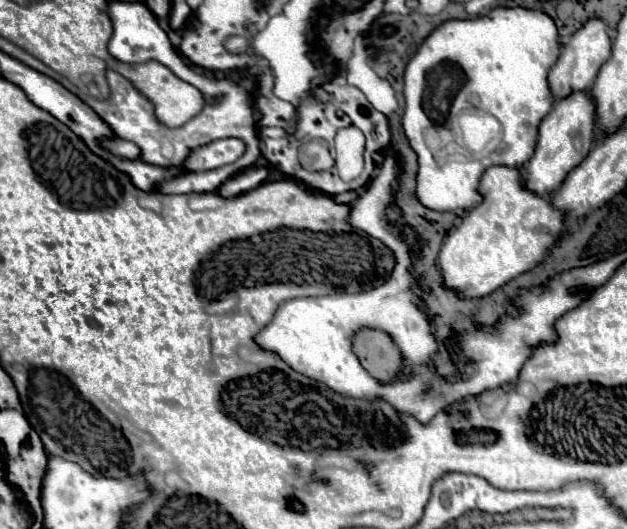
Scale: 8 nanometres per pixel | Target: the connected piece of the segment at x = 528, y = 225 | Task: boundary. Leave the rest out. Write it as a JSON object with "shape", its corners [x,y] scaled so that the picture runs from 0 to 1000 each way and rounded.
{"shape":[[[809,314],[777,318],[777,325],[767,336],[764,363],[770,367],[770,382],[745,401],[735,427],[716,439],[700,476],[700,503],[710,518],[710,541],[729,548],[735,563],[774,560],[789,544],[802,541],[805,533],[812,533],[815,526],[853,507],[885,469],[888,450],[898,439],[898,401],[892,401],[892,393],[879,393],[876,374],[853,371],[853,363],[841,363],[841,355],[834,355],[831,318]]]}

